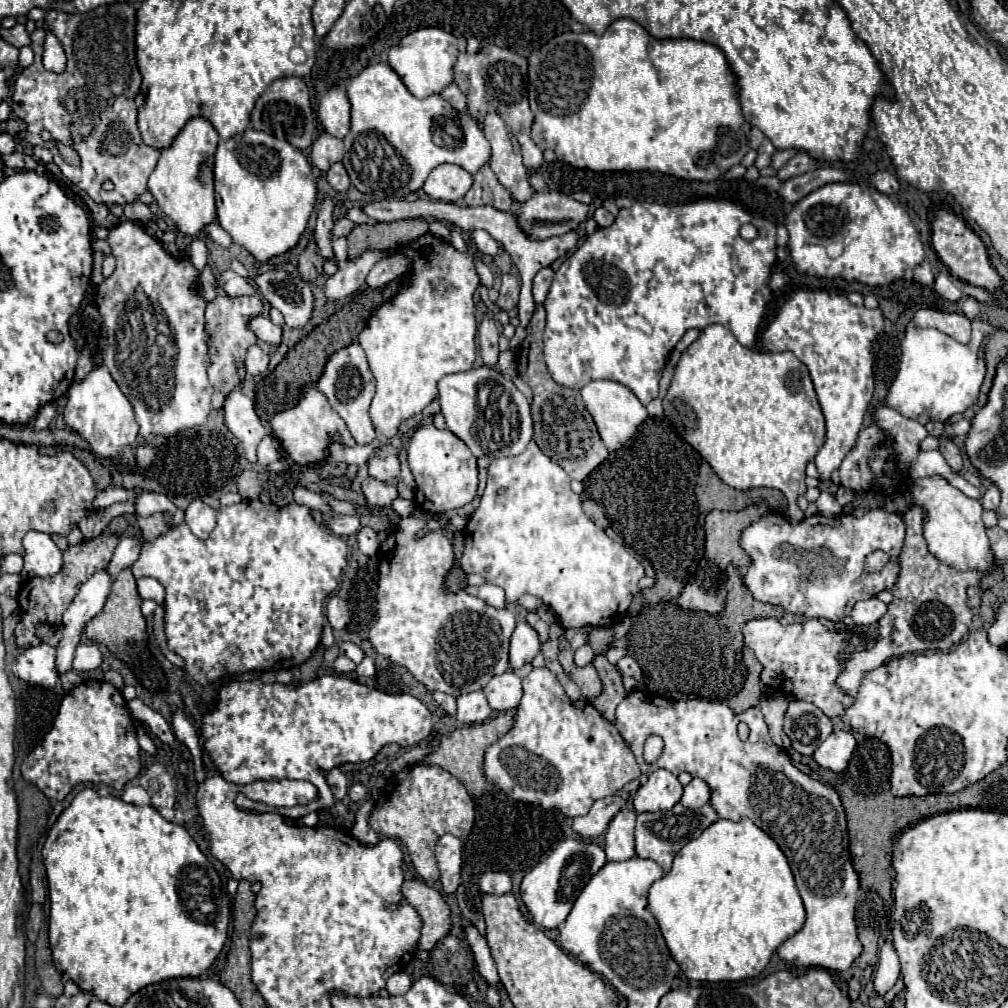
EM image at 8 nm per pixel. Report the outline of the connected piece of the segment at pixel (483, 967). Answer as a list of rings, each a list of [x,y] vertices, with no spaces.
[[[470,926],[466,930],[466,936],[468,936],[468,942],[472,946],[472,952],[474,952],[474,960],[476,960],[476,966],[478,966],[478,972],[480,976],[488,982],[488,984],[496,984],[498,990],[502,988],[500,984],[500,978],[498,978],[498,972],[496,972],[496,964],[494,964],[494,958],[488,950],[488,944],[486,940],[478,934],[478,930],[474,926]]]

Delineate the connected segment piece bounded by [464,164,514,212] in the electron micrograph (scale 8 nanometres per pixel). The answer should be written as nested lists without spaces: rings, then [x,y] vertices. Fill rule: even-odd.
[[[482,166],[474,174],[474,184],[464,196],[466,206],[494,206],[496,210],[512,210],[512,196],[510,192],[498,182],[496,174],[490,170],[490,166]]]

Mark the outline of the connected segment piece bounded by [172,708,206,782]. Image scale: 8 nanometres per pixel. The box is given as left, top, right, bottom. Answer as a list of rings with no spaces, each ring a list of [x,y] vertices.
[[[178,708],[174,712],[174,716],[172,716],[172,728],[174,728],[176,738],[190,748],[190,752],[194,756],[194,764],[196,764],[196,776],[194,778],[196,778],[196,782],[202,782],[206,776],[204,776],[204,770],[202,770],[202,762],[200,762],[200,758],[202,758],[200,742],[198,742],[198,736],[196,736],[196,730],[194,730],[192,722],[188,720],[188,716],[184,714],[182,708]]]

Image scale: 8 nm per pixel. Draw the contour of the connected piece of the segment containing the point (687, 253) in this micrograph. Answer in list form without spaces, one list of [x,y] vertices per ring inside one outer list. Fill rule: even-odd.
[[[700,198],[694,202],[674,204],[674,206],[656,204],[656,202],[642,202],[642,200],[634,202],[632,208],[624,208],[618,212],[612,226],[598,228],[592,236],[588,236],[586,242],[566,260],[566,266],[562,264],[558,268],[558,272],[554,274],[548,298],[544,302],[544,308],[546,308],[544,360],[548,366],[548,374],[552,376],[554,382],[558,382],[566,388],[572,388],[572,390],[582,390],[592,380],[614,380],[614,382],[620,382],[626,388],[630,388],[642,404],[648,404],[650,400],[654,400],[658,396],[658,380],[660,380],[662,368],[666,366],[668,354],[674,350],[674,346],[678,344],[678,340],[684,336],[686,330],[690,330],[690,328],[702,330],[710,324],[722,324],[728,330],[732,330],[732,334],[738,338],[738,342],[742,346],[752,348],[756,344],[762,316],[766,314],[766,306],[772,298],[772,292],[770,292],[766,280],[770,276],[770,266],[774,264],[774,260],[776,260],[776,226],[762,216],[750,214],[740,202],[734,202],[730,198]],[[748,222],[758,228],[758,236],[752,242],[746,242],[738,236],[740,226],[748,224]]]

